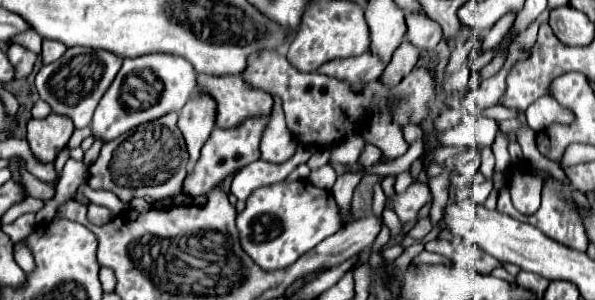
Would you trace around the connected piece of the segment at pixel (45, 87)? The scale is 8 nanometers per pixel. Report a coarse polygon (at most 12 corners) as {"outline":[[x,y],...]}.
{"outline":[[70,47],[38,71],[54,113],[88,127],[122,57]]}

